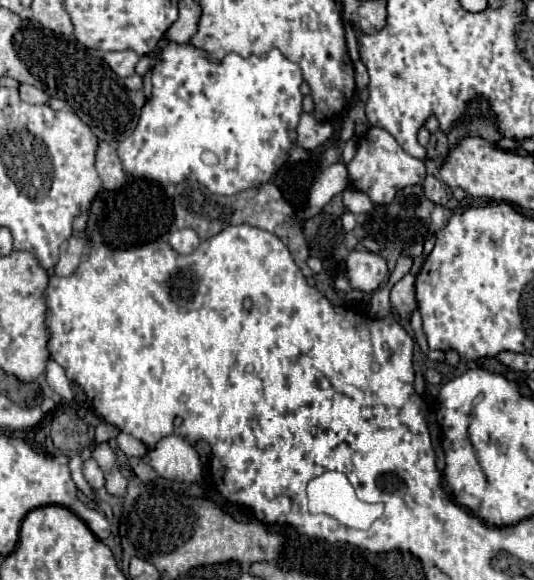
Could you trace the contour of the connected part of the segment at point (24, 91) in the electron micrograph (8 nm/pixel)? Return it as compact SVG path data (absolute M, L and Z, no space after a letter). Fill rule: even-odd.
M19 84L19 96L23 102L29 102L29 104L45 104L49 100L49 96L45 92L41 92L39 88L33 88L29 84Z

